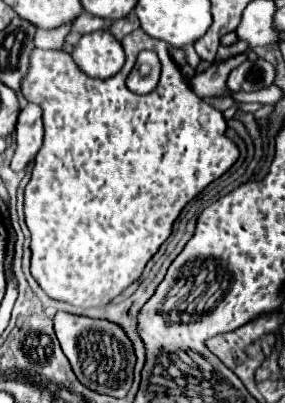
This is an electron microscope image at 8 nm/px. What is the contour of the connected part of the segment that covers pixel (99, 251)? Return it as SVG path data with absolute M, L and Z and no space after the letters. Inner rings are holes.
M135 30L121 44L127 60L113 78L89 78L79 70L71 54L35 48L29 60L29 74L21 82L23 96L43 108L43 122L47 126L45 142L33 162L33 176L25 188L25 222L31 232L31 276L47 296L78 307L107 306L133 284L151 256L171 236L173 222L185 204L225 174L239 158L237 144L225 134L225 118L219 110L199 100L183 82L181 70L171 60L165 42ZM141 50L153 50L161 60L159 86L143 96L133 94L125 86L125 78Z

